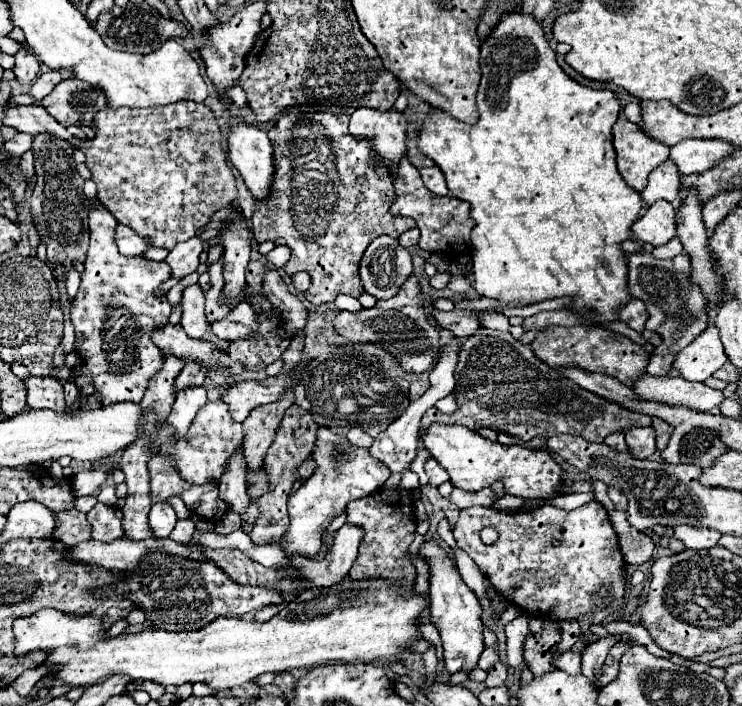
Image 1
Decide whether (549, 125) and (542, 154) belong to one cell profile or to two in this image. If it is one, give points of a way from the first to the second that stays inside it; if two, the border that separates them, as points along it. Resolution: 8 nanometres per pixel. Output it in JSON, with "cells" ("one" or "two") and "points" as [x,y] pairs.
{"cells":"one","points":[[542,139]]}

